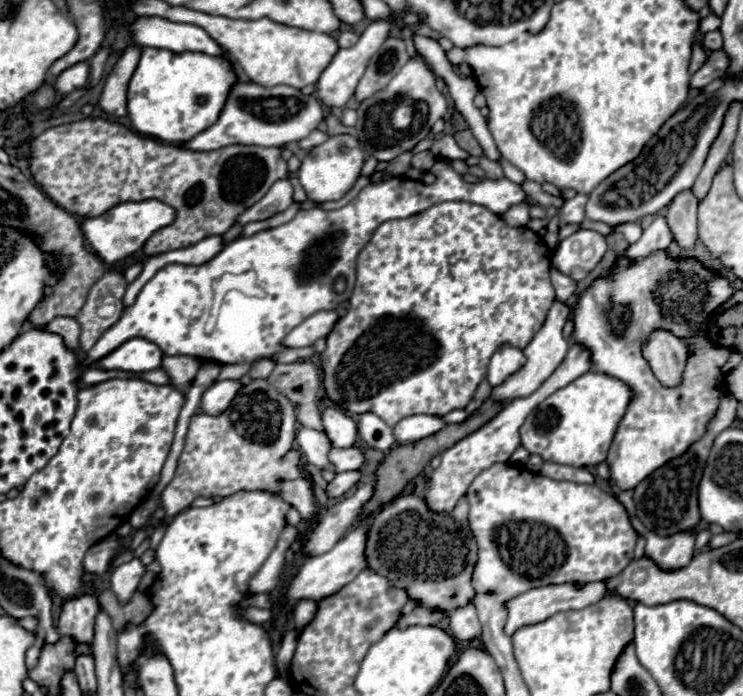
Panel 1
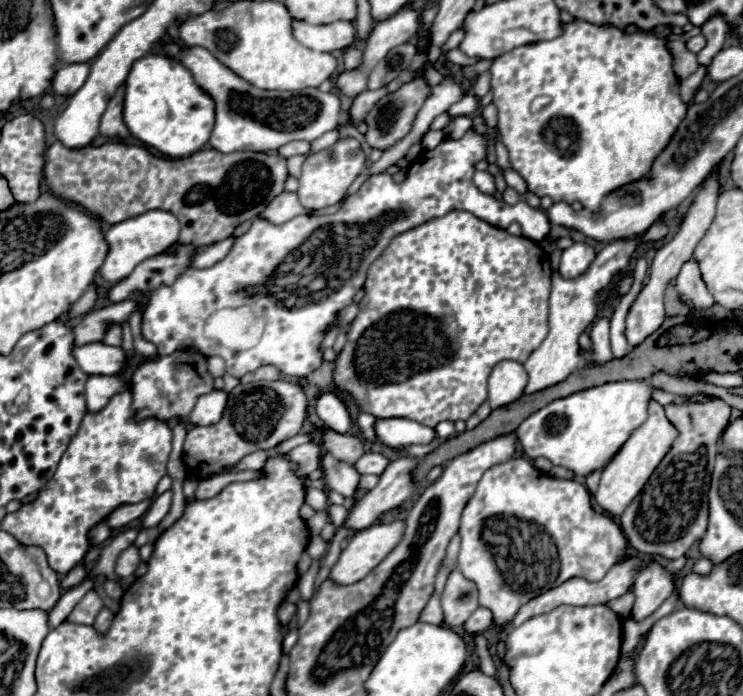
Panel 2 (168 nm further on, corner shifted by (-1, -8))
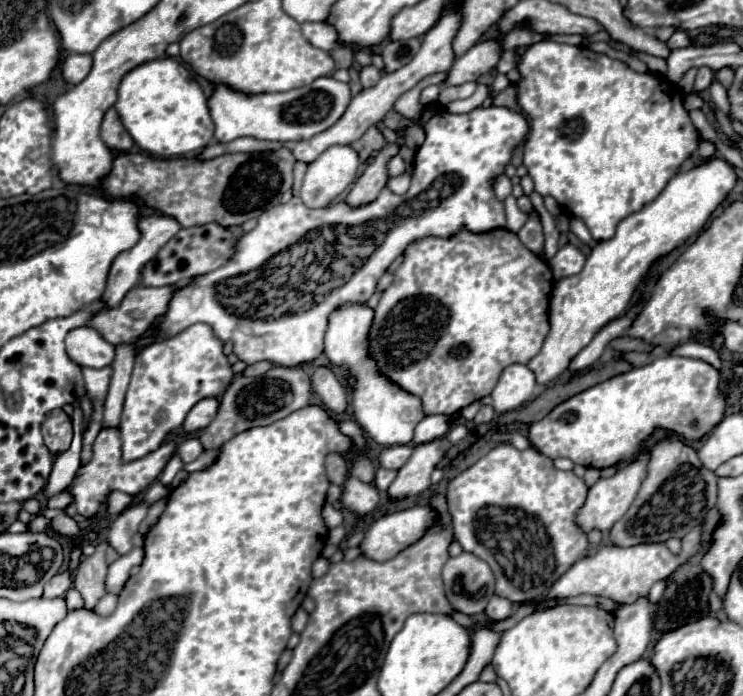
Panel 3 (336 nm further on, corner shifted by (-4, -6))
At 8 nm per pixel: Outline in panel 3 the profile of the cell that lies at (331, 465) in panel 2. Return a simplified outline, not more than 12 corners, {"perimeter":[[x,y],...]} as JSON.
{"perimeter":[[347,476],[341,504],[361,516],[379,504],[377,488]]}

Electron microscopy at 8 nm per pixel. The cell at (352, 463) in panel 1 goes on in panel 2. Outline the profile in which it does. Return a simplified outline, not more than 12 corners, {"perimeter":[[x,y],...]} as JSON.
{"perimeter":[[378,452],[356,462],[360,474],[382,474],[390,460]]}

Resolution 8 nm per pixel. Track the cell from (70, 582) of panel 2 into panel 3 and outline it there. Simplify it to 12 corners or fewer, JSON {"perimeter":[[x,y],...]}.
{"perimeter":[[63,570],[47,582],[43,598],[63,598],[73,578]]}

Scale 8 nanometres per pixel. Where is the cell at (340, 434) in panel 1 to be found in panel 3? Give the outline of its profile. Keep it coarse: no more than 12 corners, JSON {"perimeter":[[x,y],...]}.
{"perimeter":[[317,368],[313,390],[327,410],[343,414],[345,386],[329,368]]}

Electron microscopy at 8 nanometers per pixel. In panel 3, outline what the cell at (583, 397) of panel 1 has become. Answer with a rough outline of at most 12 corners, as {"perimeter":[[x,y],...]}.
{"perimeter":[[661,356],[531,424],[549,458],[629,462],[657,428],[687,442],[726,410],[720,373]]}

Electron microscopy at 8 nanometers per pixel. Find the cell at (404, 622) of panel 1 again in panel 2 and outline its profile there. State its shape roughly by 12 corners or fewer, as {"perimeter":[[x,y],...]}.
{"perimeter":[[450,572],[440,600],[446,626],[460,628],[480,606],[476,584]]}

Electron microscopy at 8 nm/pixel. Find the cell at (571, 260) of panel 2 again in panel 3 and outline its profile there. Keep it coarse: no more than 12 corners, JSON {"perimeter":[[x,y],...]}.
{"perimeter":[[567,244],[549,260],[553,278],[579,274],[585,254]]}

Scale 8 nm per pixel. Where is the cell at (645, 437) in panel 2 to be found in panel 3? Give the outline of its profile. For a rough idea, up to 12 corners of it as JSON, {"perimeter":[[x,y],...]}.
{"perimeter":[[649,450],[599,478],[577,514],[579,526],[609,530],[647,476]]}

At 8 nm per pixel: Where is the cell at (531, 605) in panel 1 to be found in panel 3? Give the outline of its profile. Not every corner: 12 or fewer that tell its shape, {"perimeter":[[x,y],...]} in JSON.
{"perimeter":[[697,526],[679,556],[665,544],[599,546],[543,600],[599,594],[621,604],[697,552]]}

